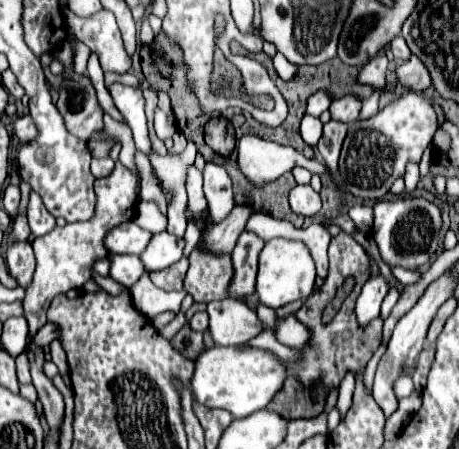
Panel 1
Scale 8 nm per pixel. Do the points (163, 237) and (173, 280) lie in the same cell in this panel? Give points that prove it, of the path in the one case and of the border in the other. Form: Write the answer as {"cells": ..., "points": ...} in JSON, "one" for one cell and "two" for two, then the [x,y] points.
{"cells":"two","points":[[149,273],[165,270],[166,268],[172,266],[172,264],[179,262],[184,257]]}

